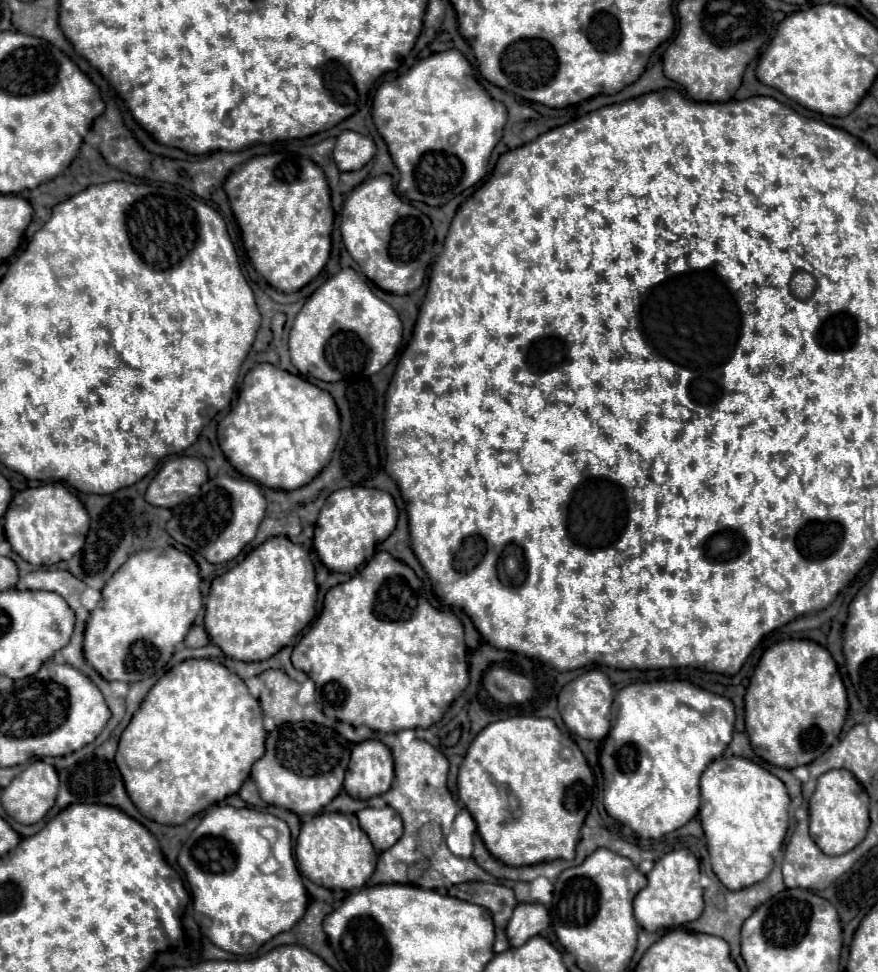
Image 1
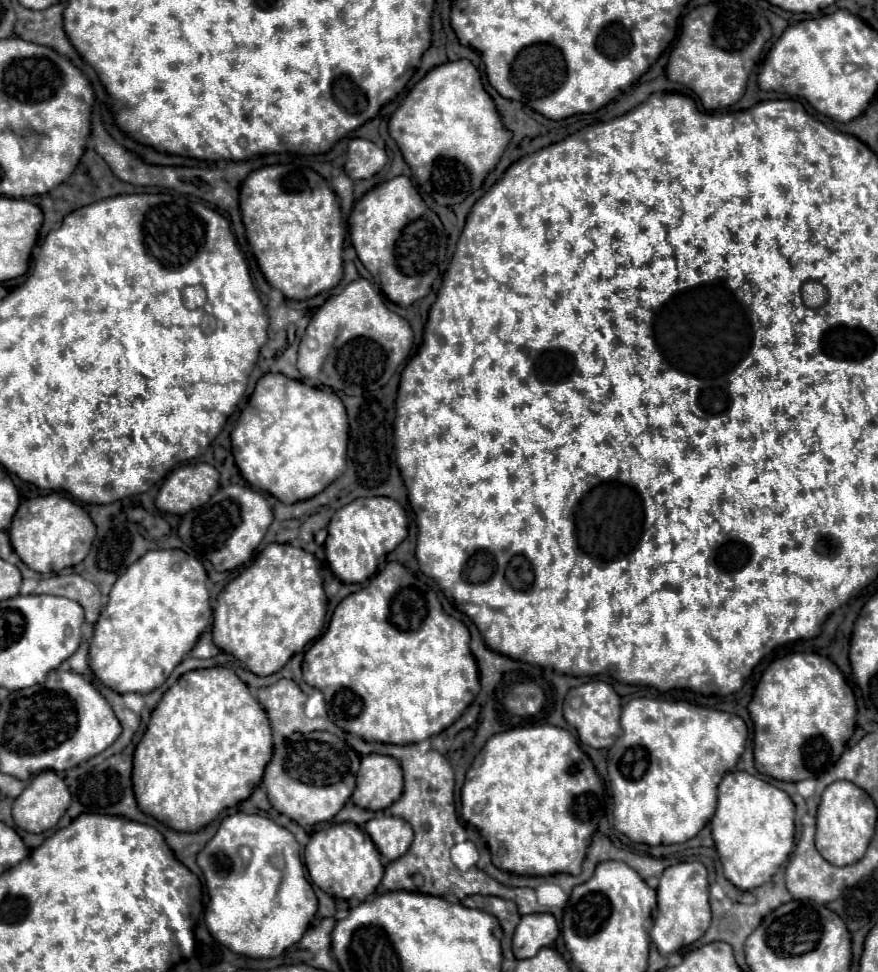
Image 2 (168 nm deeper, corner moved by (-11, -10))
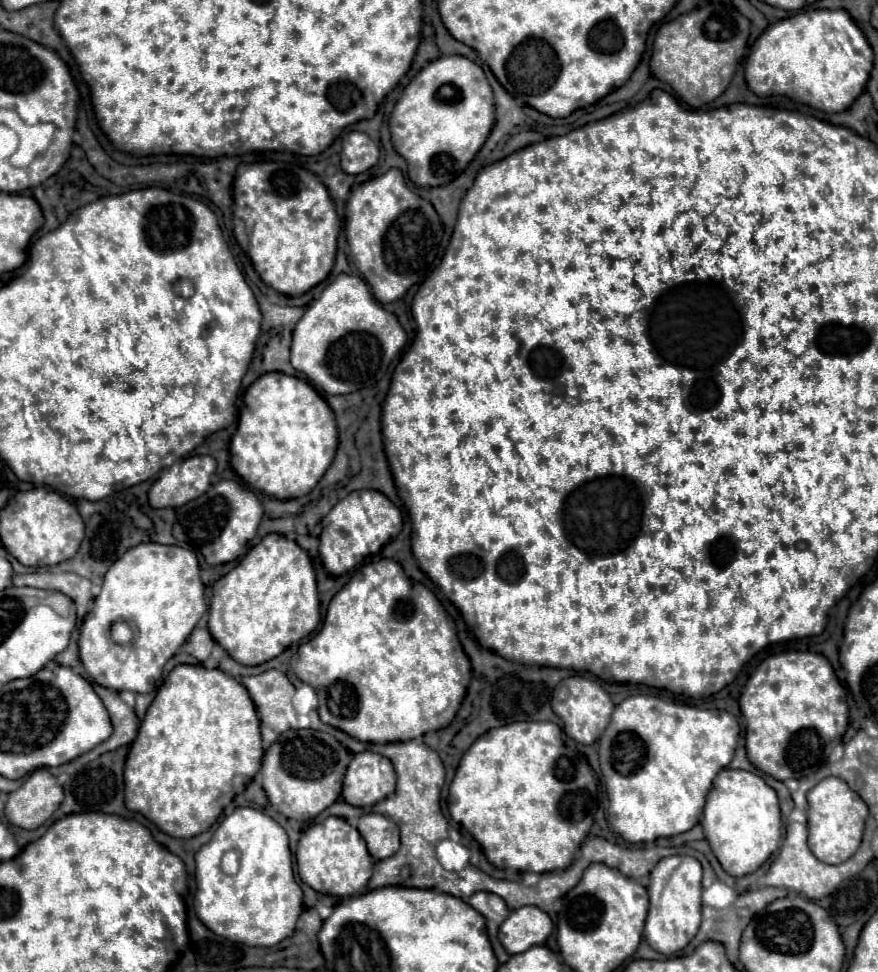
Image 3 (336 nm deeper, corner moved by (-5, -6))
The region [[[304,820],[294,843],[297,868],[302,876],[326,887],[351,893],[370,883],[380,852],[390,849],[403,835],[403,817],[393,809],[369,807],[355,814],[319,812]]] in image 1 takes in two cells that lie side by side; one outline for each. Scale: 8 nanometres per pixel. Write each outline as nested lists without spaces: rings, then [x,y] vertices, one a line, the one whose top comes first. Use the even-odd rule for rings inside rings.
[[[367,806],[355,813],[355,817],[358,818],[361,829],[367,833],[376,852],[387,851],[403,835],[403,817],[400,817],[393,807]]]
[[[321,811],[308,819],[312,821],[303,821],[293,852],[302,876],[331,891],[341,889],[351,893],[368,885],[376,869],[379,852],[361,829],[355,814]]]

